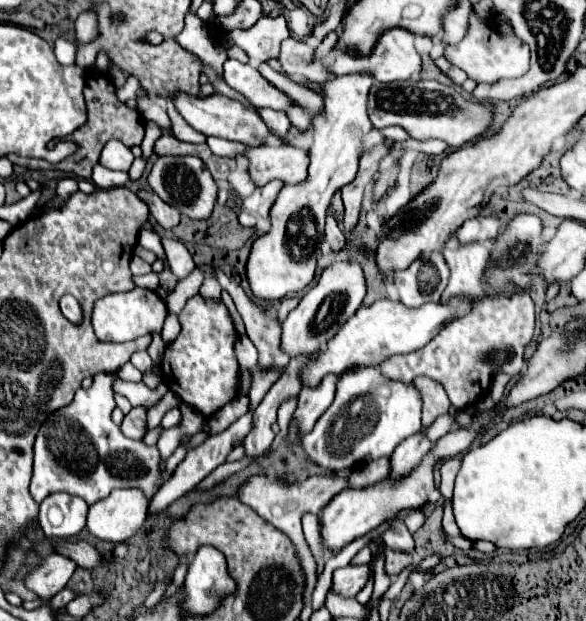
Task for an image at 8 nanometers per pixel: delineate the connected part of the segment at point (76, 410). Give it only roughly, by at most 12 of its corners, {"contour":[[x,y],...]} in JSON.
{"contour":[[116,373],[50,413],[34,441],[30,493],[92,505],[118,487],[152,497],[166,461],[124,437],[110,413]]}

